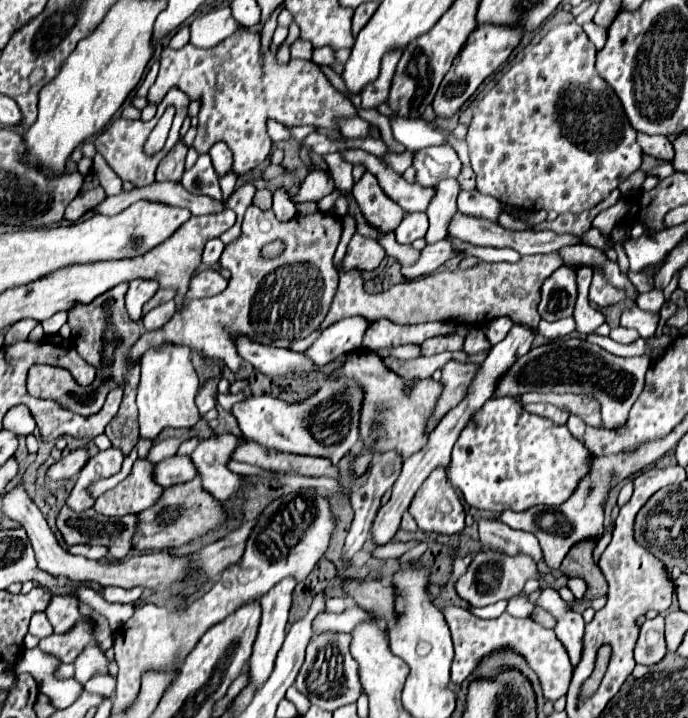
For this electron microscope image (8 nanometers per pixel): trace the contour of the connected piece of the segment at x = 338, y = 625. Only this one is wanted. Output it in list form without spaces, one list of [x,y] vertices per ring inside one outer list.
[[[352,606],[342,614],[330,614],[330,612],[322,612],[316,622],[314,622],[314,630],[316,632],[352,632],[354,626],[362,620],[368,620],[368,612]]]

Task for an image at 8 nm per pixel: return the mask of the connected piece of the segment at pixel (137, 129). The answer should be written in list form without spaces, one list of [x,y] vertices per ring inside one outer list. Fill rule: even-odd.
[[[172,88],[172,92],[168,92],[168,96],[158,104],[158,112],[156,112],[154,120],[150,120],[150,122],[142,122],[142,120],[136,120],[136,122],[134,122],[134,120],[124,120],[124,118],[112,120],[112,122],[98,134],[93,142],[96,151],[106,159],[108,166],[110,166],[124,182],[132,182],[136,188],[138,188],[138,186],[148,186],[148,184],[152,184],[152,182],[154,182],[154,172],[156,172],[160,160],[172,150],[172,146],[174,146],[174,144],[178,142],[178,138],[180,138],[178,132],[180,132],[180,126],[182,126],[182,122],[184,122],[184,118],[186,118],[188,104],[190,104],[188,96],[186,96],[184,92]],[[168,106],[174,106],[174,108],[176,108],[176,116],[174,116],[174,122],[172,122],[168,140],[166,140],[164,148],[162,148],[156,156],[146,156],[144,150],[142,150],[142,146],[144,146],[148,134],[152,132],[152,128],[156,126],[158,118],[164,114],[164,110],[166,110]]]

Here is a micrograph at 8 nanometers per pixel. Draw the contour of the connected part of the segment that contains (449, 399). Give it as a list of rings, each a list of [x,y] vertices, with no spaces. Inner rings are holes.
[[[454,360],[442,368],[442,394],[432,412],[432,420],[428,420],[428,434],[432,432],[432,428],[436,428],[436,424],[440,424],[446,412],[450,412],[466,396],[466,390],[476,376],[476,370],[478,366],[474,364],[460,364]]]

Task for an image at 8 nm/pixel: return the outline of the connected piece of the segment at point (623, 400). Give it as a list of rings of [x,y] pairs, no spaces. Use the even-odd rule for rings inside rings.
[[[560,338],[558,342],[554,340],[550,344],[532,348],[526,356],[522,356],[500,380],[494,396],[522,396],[526,392],[588,394],[596,398],[602,406],[604,428],[616,430],[626,424],[628,412],[644,388],[644,376],[648,368],[650,368],[648,356],[618,358],[586,340]]]

